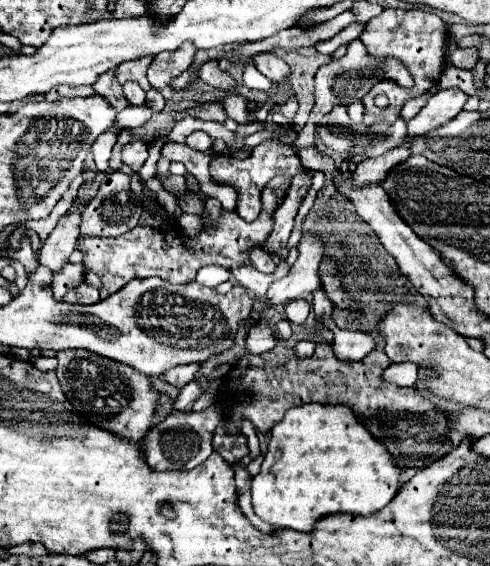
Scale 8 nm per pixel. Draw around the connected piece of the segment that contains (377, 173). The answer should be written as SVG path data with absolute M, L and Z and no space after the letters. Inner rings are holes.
M404 142L402 146L386 152L384 156L380 158L366 158L362 160L356 170L354 170L354 184L356 186L364 186L364 184L380 184L386 174L400 162L404 162L406 158L410 156L410 148L408 148L408 142Z

